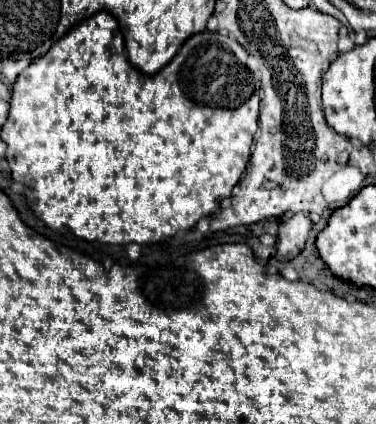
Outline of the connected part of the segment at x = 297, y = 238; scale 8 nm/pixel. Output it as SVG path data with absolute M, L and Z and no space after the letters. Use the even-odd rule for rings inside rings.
M294 214L290 220L282 222L280 224L280 230L278 230L278 254L276 258L278 260L292 260L294 256L298 256L302 250L304 250L304 244L312 232L312 226L314 222L310 220L308 214Z

